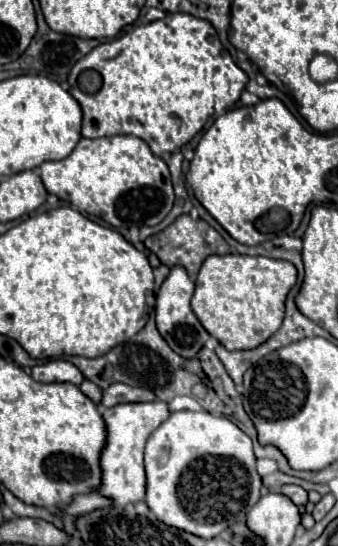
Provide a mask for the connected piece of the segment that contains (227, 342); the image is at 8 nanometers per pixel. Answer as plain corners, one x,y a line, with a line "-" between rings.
208,256
196,276
192,310
196,318
226,350
250,350
266,342
284,318
284,300
296,284
296,268
286,260
264,256

